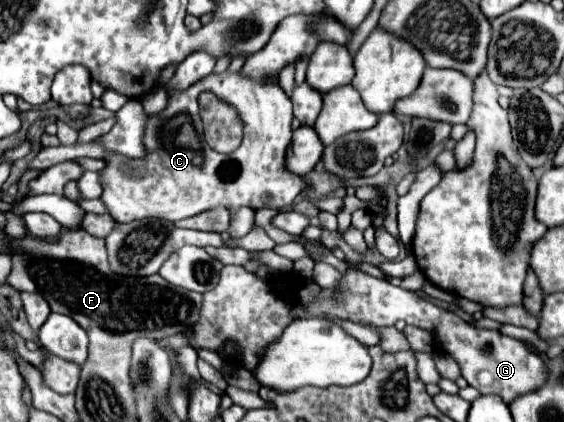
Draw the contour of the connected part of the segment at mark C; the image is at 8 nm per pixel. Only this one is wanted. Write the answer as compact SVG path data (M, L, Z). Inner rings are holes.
M210 74L202 78L198 84L192 84L188 90L172 94L168 98L168 108L160 112L160 118L148 116L146 148L150 148L150 156L146 160L118 160L118 156L110 156L110 160L106 160L106 168L100 172L104 182L102 202L106 204L108 214L118 222L134 222L144 218L162 218L168 222L178 222L214 208L238 210L242 206L248 206L252 210L260 208L282 210L290 206L304 188L308 188L302 176L286 168L286 148L292 140L290 124L292 124L292 104L290 98L280 88L280 84L254 84L252 80L242 80L242 76L236 74L220 74L220 76ZM202 92L212 92L228 106L232 106L244 124L242 144L230 154L214 152L204 140L200 106L198 106L198 96Z

